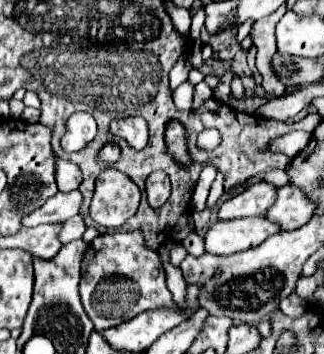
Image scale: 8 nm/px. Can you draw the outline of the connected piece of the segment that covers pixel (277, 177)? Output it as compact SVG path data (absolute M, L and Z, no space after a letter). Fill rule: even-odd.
M269 170L269 172L265 172L263 180L269 182L269 184L273 184L275 188L281 188L281 186L285 186L289 182L285 170Z

